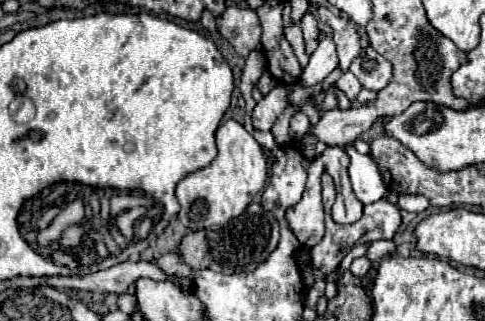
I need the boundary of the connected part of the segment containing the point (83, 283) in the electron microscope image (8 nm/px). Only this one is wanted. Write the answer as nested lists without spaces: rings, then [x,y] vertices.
[[[125,261],[125,263],[119,263],[111,269],[97,271],[93,275],[85,275],[85,277],[77,277],[77,289],[103,291],[103,293],[123,293],[139,277],[149,277],[155,281],[171,281],[173,285],[185,289],[179,275],[169,275],[163,269],[159,269],[155,263],[147,263],[147,261],[137,261],[137,263]]]

